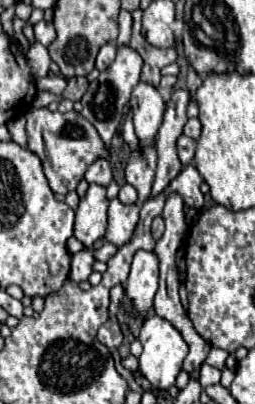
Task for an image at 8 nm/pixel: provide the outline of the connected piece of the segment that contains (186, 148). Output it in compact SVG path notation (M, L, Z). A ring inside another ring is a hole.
M181 135L179 141L177 141L177 151L179 151L179 159L183 163L183 167L187 167L191 161L193 161L193 155L195 155L195 147L197 147L197 141L187 137L187 135Z

